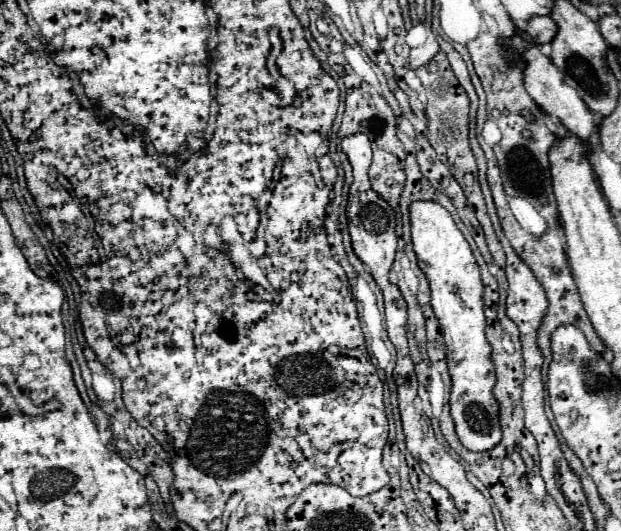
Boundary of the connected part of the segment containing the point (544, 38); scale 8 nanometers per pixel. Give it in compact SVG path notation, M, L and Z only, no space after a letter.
M532 16L526 26L524 32L530 40L534 40L536 44L544 44L550 42L556 34L556 24L548 18L548 16Z

